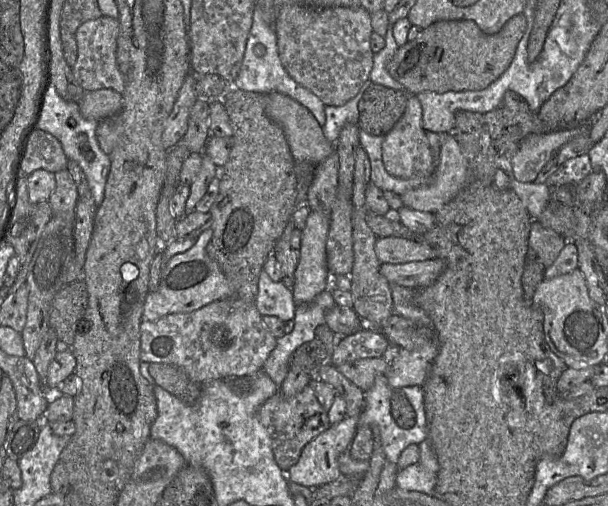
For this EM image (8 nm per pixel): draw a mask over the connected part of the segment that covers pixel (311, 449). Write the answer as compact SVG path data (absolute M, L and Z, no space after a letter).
M346 416L342 421L330 425L324 432L307 443L301 451L298 462L286 472L287 480L314 489L339 479L342 475L338 459L342 453L349 449L357 423L358 418Z

